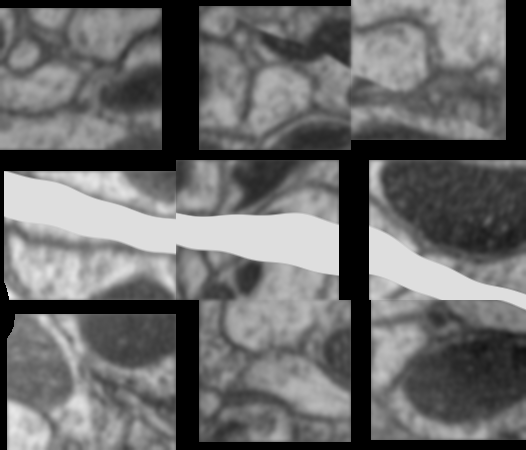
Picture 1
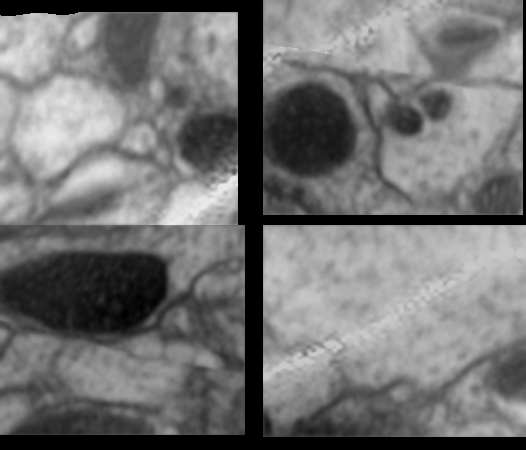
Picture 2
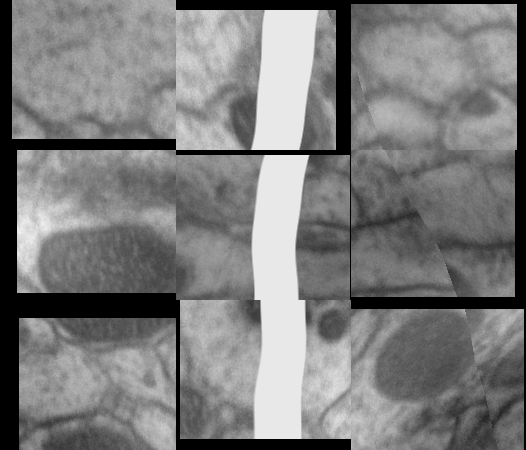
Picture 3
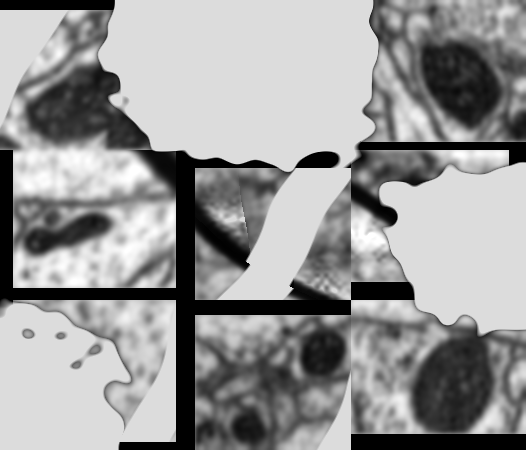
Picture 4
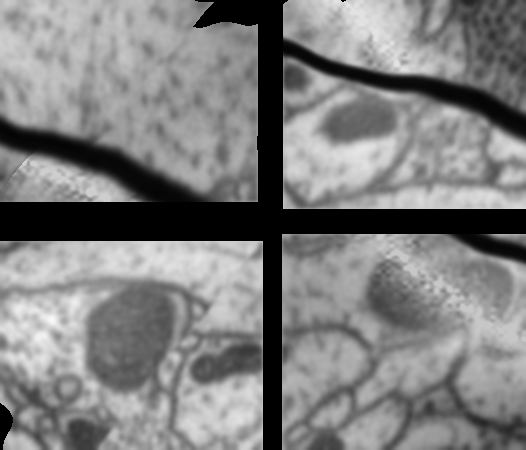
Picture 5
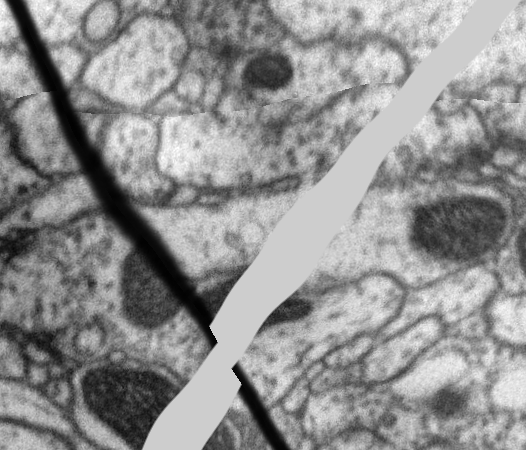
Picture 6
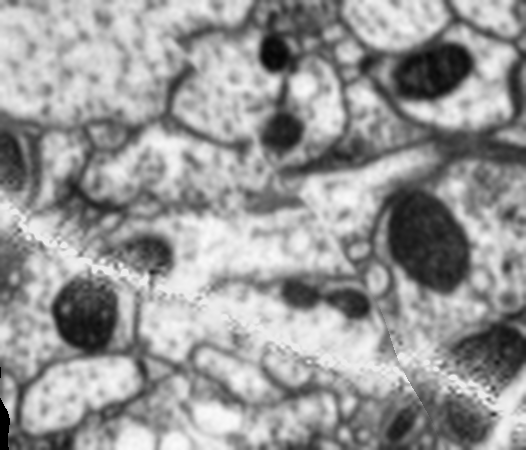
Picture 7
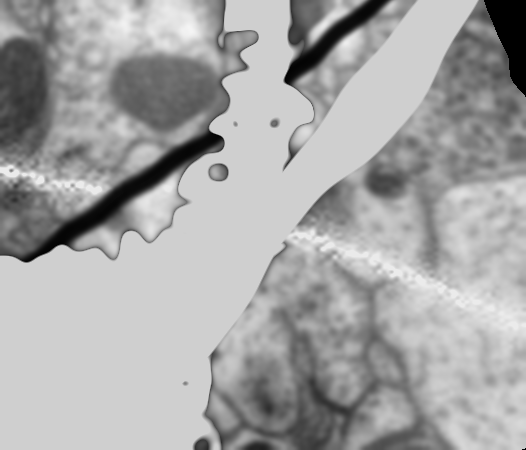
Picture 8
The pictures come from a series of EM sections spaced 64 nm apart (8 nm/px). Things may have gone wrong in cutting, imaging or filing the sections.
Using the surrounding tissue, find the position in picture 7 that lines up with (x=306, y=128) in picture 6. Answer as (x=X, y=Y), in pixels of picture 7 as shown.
(x=233, y=151)

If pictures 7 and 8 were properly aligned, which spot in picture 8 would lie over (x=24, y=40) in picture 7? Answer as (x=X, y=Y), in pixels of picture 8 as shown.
(x=514, y=402)

